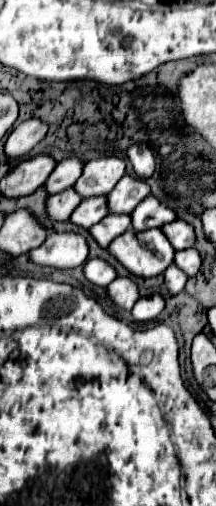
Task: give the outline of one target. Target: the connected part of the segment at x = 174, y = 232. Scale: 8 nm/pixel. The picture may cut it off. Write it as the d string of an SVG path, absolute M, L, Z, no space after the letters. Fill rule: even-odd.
M177 219L177 221L173 221L173 223L163 225L161 229L165 231L167 239L171 241L171 245L173 245L177 251L189 249L189 247L195 245L195 229L193 229L193 225L187 223L187 221Z

